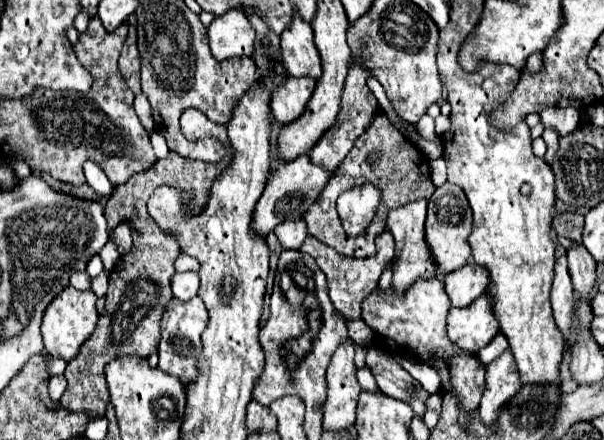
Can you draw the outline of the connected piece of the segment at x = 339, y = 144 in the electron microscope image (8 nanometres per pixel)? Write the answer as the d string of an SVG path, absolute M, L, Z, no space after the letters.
M353 59L353 65L351 65L349 75L347 75L347 79L345 79L345 87L343 87L343 95L341 95L341 109L339 109L337 121L335 121L335 125L315 143L315 147L313 147L311 153L309 153L311 163L323 167L323 169L329 171L329 173L333 173L333 171L343 163L343 159L347 157L349 149L353 147L353 141L355 141L359 135L363 135L363 131L367 129L367 125L371 123L373 115L375 115L377 109L379 109L379 103L377 103L375 95L369 91L367 83L365 83L367 77L371 77L371 73L359 63L359 59Z

